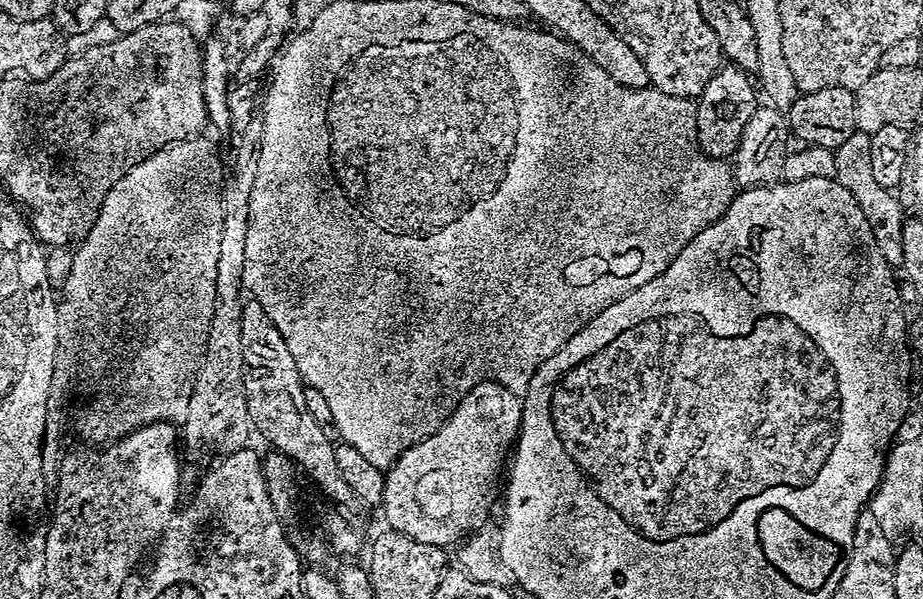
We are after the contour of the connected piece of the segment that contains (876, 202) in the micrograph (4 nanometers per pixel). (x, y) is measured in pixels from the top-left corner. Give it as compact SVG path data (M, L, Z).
M857 131L840 146L835 149L836 156L836 179L839 183L850 190L858 202L859 209L866 217L870 230L874 233L875 242L882 251L882 256L888 265L894 270L900 270L904 264L902 253L902 232L906 221L906 215L902 212L902 206L895 197L896 194L889 188L879 185L871 168L871 145L872 137L869 133Z

